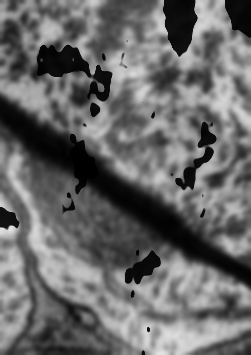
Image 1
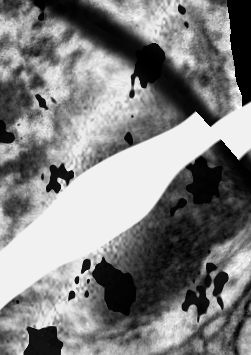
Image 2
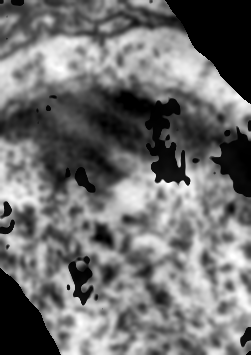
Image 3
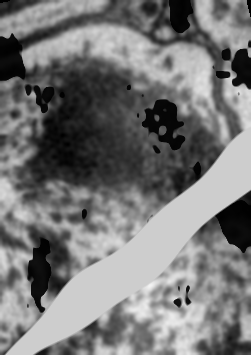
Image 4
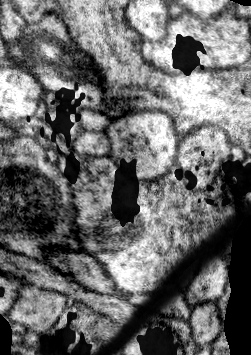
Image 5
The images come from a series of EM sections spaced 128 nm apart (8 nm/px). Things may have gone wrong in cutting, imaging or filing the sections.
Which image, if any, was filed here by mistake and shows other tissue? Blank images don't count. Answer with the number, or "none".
5

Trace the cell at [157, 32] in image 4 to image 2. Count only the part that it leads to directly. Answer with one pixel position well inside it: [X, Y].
[214, 326]

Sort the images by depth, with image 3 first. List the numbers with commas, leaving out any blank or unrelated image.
3, 2, 4, 1

